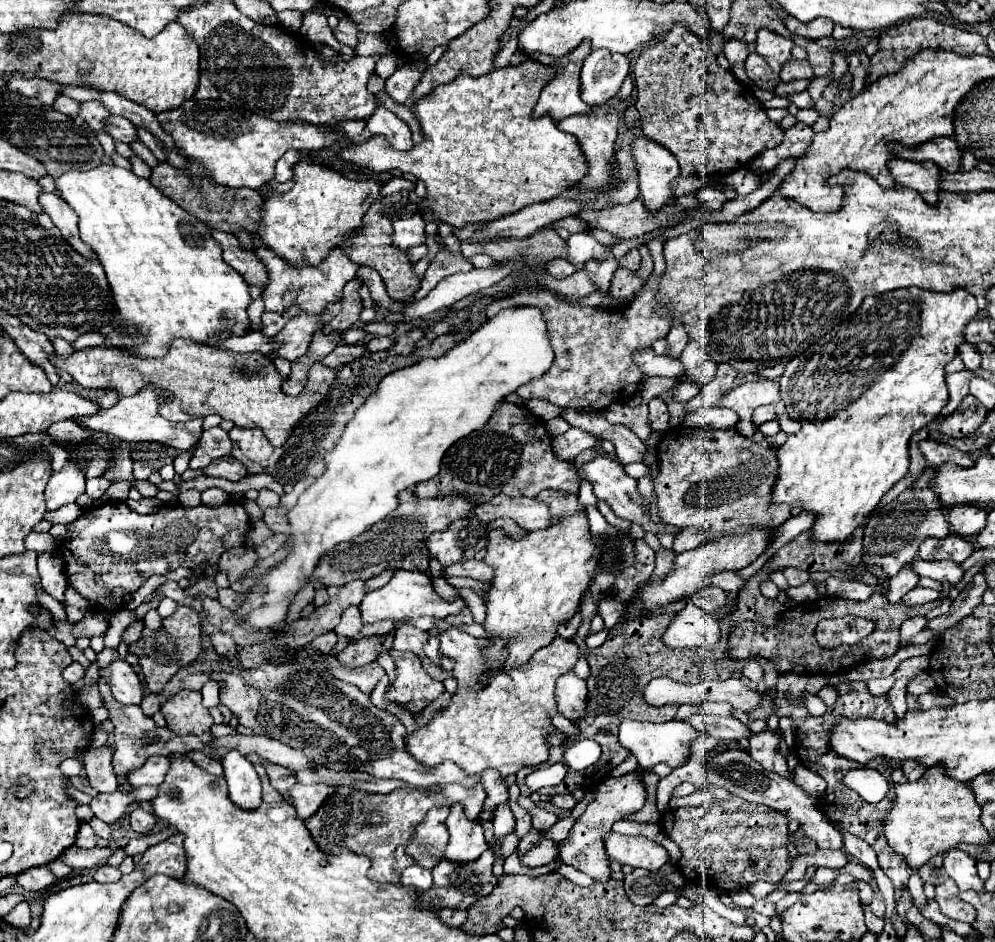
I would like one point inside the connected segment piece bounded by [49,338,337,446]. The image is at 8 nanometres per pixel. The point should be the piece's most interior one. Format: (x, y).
(196, 380)

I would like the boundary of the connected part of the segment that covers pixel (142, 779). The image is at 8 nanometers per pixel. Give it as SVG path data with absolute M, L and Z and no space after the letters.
M153 756L139 770L131 770L125 776L125 780L133 788L159 786L161 784L161 778L165 778L165 770L169 770L169 758L167 756Z

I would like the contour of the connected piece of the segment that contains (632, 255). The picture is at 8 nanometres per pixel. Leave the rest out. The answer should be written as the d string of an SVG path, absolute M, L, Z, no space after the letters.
M633 248L629 254L625 254L625 258L621 260L621 266L623 268L629 268L633 272L637 272L641 268L641 254L637 248Z

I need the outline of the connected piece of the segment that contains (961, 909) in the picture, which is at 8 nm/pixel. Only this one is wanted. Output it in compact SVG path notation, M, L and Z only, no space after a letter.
M945 880L945 882L936 886L935 894L934 899L947 918L967 922L967 924L975 922L975 918L977 918L975 908L959 898L959 890L951 888L951 880Z

